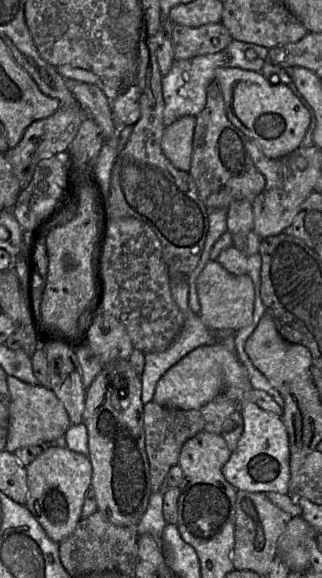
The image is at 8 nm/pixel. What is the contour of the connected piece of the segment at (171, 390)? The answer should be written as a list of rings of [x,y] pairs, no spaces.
[[[221,344],[197,347],[166,371],[158,381],[153,399],[155,403],[174,409],[199,409],[217,397],[226,387],[237,387],[244,392],[253,388],[245,366],[236,353]]]

